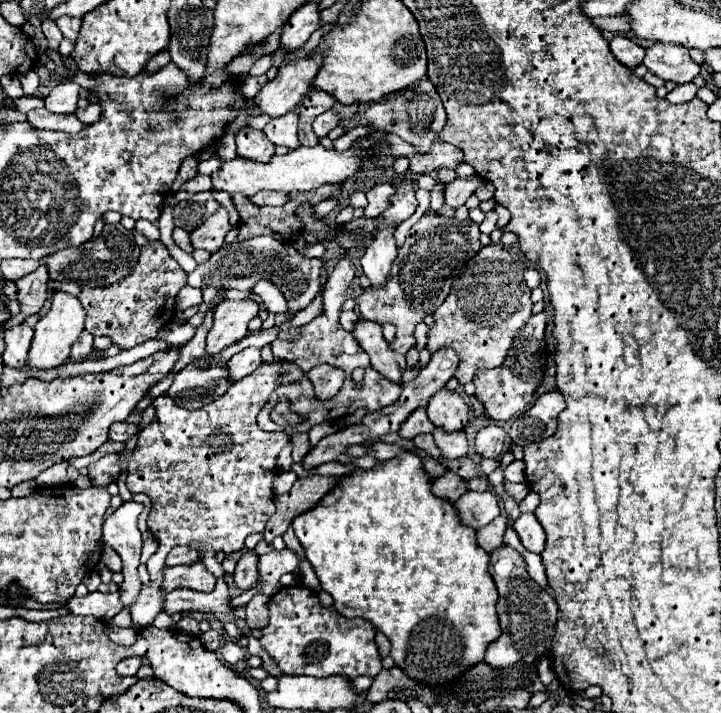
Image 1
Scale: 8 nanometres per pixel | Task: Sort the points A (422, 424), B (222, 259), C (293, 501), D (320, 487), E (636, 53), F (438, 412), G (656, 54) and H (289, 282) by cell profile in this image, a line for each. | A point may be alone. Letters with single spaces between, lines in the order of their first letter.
A
B H
C D
E
F
G

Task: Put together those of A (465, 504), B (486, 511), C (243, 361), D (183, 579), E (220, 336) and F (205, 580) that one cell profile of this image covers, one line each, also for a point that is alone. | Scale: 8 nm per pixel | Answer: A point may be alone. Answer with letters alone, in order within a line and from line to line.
A B
C
D F
E

